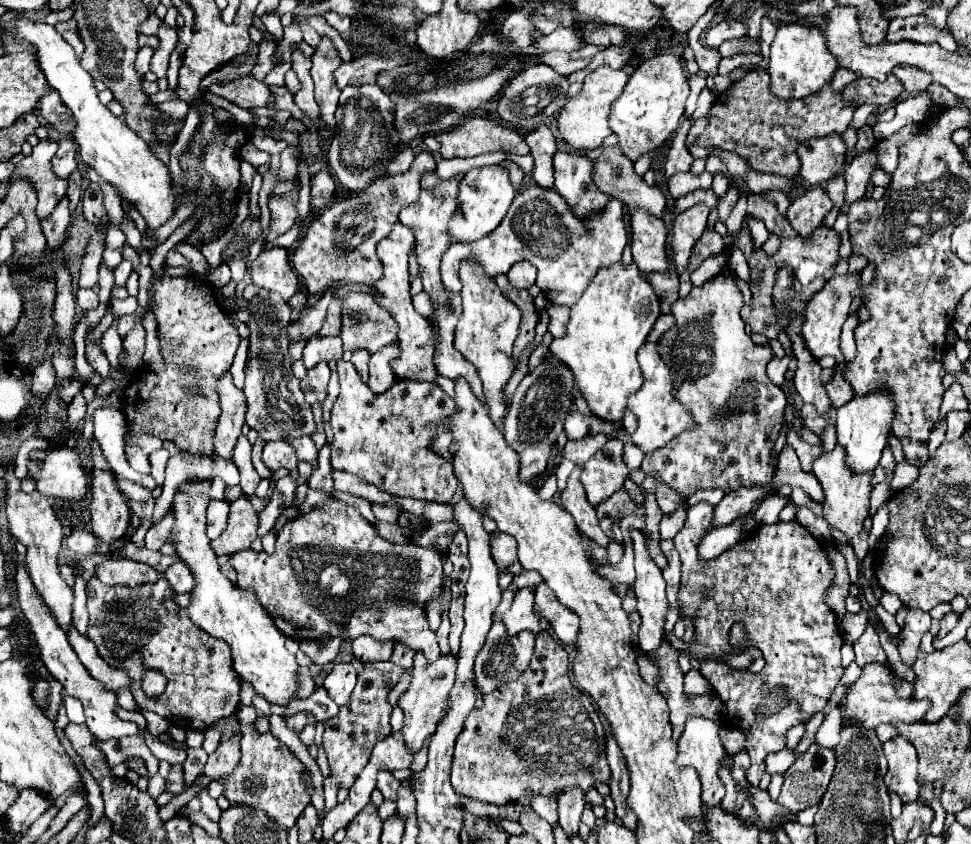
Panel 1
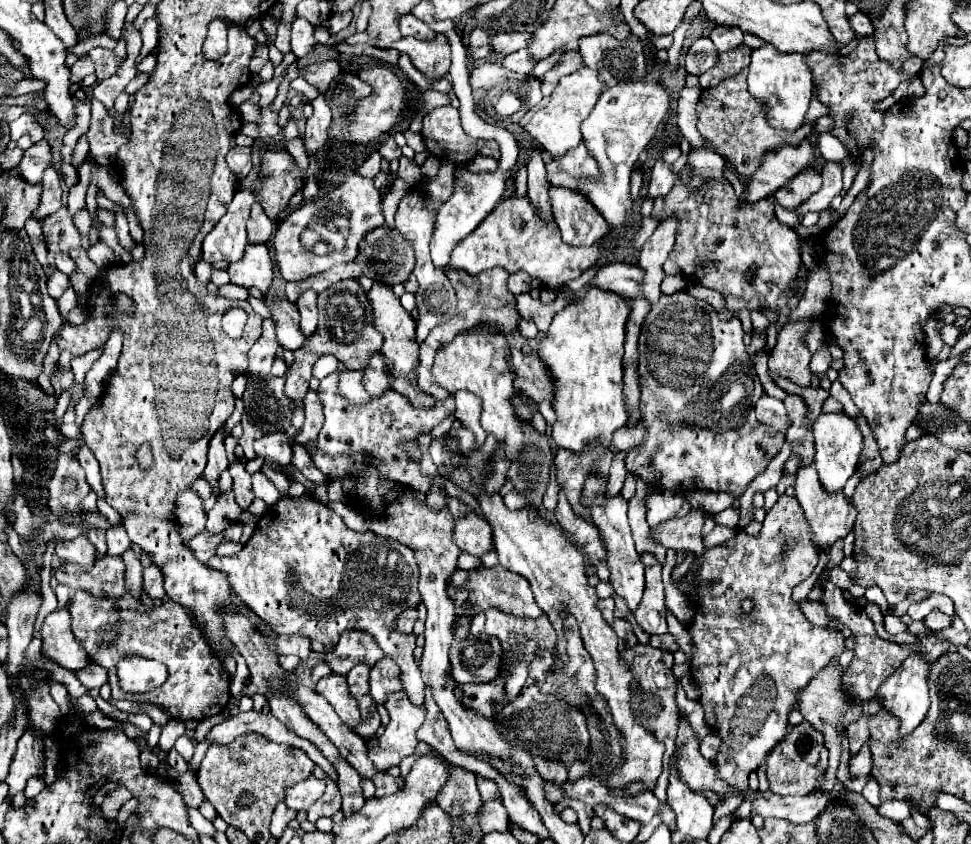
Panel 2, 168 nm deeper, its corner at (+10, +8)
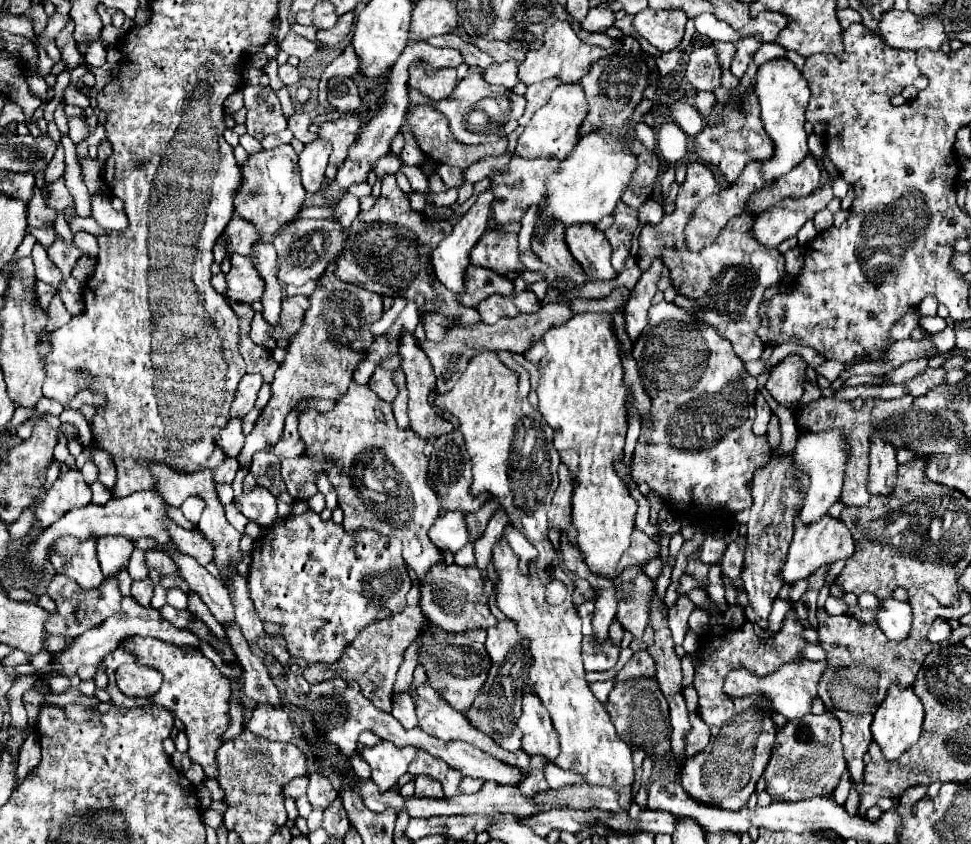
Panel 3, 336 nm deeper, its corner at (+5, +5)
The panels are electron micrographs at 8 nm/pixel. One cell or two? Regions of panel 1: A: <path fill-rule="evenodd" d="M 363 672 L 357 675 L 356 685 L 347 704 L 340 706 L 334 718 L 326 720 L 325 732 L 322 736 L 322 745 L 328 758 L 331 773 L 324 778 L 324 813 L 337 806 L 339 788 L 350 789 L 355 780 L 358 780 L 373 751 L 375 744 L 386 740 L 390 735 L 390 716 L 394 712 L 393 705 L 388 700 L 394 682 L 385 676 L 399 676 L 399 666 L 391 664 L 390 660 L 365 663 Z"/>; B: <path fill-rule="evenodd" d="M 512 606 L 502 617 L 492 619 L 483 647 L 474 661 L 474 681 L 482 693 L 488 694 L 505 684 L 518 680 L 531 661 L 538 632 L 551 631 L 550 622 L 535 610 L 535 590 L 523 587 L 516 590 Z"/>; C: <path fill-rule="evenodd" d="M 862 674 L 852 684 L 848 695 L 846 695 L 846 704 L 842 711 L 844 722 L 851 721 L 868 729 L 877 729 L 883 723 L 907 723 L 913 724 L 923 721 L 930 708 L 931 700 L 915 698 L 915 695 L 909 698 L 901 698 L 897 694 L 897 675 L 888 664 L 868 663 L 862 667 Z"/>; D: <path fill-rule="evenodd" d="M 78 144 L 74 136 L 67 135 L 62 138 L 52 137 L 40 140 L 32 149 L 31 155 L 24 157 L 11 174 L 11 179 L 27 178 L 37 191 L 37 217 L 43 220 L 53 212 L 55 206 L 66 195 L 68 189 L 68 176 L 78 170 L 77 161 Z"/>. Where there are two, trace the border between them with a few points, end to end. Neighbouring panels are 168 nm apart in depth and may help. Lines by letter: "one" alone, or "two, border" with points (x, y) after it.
A: one
B: two, border (501, 618), (506, 630), (511, 634), (516, 634), (523, 629), (528, 629), (536, 634)
C: one
D: two, border (57, 138), (58, 147), (52, 158), (51, 166), (59, 176), (67, 179)

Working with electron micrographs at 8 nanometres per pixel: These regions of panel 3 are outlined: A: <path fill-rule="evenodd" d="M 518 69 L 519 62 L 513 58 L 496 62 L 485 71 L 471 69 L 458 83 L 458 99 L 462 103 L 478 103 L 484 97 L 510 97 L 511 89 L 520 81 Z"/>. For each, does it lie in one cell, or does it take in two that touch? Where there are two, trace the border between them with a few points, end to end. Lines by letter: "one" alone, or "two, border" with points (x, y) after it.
A: two, border (485, 71), (482, 76), (488, 82), (503, 85), (510, 90)

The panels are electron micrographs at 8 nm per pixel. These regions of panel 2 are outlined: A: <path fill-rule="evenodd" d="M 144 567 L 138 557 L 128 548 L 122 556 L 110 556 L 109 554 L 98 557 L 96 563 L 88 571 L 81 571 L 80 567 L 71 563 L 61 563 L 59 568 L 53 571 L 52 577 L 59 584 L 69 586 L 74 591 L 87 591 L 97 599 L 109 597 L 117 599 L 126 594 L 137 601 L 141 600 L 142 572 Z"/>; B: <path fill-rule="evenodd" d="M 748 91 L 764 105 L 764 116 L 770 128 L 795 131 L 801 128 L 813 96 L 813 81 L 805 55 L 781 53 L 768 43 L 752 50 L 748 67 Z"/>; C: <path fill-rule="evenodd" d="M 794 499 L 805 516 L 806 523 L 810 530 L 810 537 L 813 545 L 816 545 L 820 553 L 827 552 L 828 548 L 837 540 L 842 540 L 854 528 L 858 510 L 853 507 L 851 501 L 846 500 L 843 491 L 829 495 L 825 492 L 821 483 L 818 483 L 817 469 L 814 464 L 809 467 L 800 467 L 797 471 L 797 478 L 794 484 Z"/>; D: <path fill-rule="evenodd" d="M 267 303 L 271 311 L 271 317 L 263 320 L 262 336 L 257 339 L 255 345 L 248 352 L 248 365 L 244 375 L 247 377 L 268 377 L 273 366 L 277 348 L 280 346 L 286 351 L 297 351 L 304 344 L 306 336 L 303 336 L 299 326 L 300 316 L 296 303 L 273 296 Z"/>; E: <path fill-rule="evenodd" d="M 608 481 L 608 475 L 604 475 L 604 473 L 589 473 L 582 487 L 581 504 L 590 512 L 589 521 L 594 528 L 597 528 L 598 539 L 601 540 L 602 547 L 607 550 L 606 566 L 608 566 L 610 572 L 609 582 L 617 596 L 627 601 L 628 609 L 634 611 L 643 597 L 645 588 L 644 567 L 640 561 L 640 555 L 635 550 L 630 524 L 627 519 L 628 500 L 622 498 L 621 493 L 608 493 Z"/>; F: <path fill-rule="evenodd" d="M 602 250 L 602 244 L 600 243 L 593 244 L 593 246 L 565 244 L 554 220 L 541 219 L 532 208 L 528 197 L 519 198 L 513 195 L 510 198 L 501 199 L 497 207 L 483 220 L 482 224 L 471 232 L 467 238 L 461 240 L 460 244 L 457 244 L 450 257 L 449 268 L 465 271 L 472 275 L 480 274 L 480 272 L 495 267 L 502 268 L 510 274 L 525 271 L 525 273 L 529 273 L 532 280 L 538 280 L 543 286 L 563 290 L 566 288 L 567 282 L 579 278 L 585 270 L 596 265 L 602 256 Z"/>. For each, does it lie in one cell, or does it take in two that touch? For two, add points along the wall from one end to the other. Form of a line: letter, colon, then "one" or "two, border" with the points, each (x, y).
A: two, border (122, 556), (125, 569), (123, 576), (125, 593)
B: one
C: one
D: two, border (270, 318), (275, 330), (275, 337), (280, 345)
E: one
F: one

